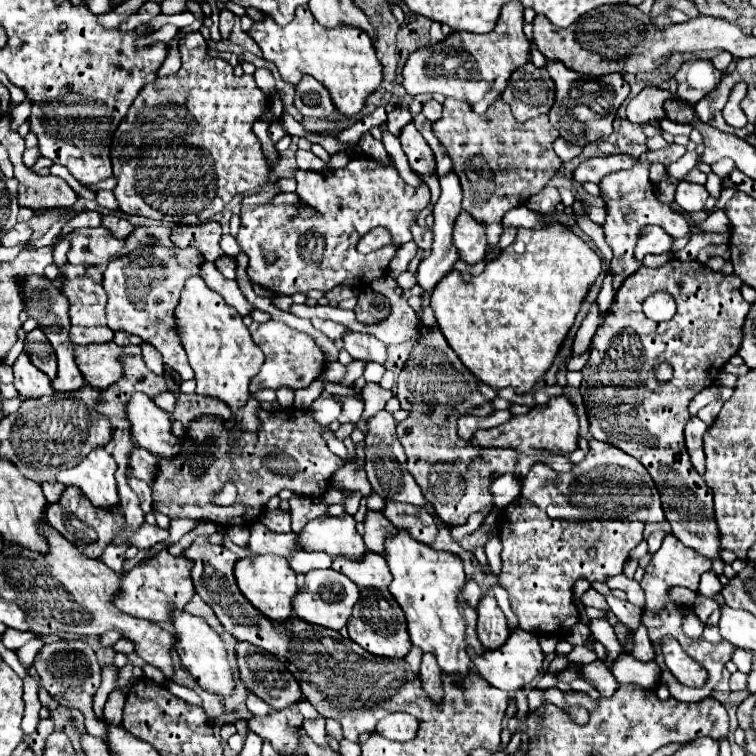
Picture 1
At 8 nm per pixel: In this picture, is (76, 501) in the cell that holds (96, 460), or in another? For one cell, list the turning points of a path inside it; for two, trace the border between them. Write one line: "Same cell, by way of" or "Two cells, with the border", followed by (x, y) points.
Two cells, with the border (67, 487), (75, 486), (79, 488), (96, 508), (107, 511), (118, 509)

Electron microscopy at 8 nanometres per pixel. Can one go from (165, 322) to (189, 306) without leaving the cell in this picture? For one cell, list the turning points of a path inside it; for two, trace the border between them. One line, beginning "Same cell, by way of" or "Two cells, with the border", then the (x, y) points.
Two cells, with the border (195, 379), (195, 372), (191, 369), (184, 345), (181, 343), (175, 309), (179, 304), (186, 280), (189, 277), (201, 276)

